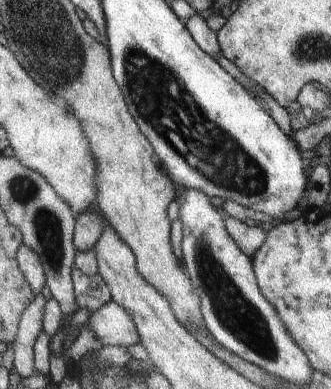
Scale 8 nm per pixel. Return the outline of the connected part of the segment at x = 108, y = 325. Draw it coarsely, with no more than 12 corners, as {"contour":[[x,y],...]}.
{"contour":[[116,300],[93,313],[90,327],[106,346],[141,341],[131,314]]}

